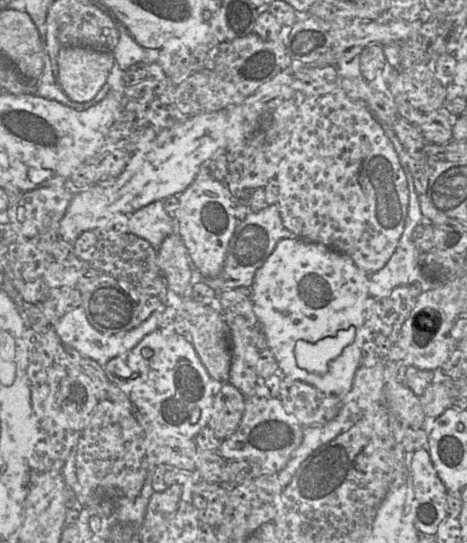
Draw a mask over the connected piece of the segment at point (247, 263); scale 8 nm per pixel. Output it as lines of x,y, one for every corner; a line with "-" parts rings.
277,205
267,206
259,212
250,212
235,229
221,273
214,278
204,278
194,268
193,281
204,282
216,292
223,292
237,287
251,287
256,271
273,252
277,243
281,239
293,237
294,234
284,227

